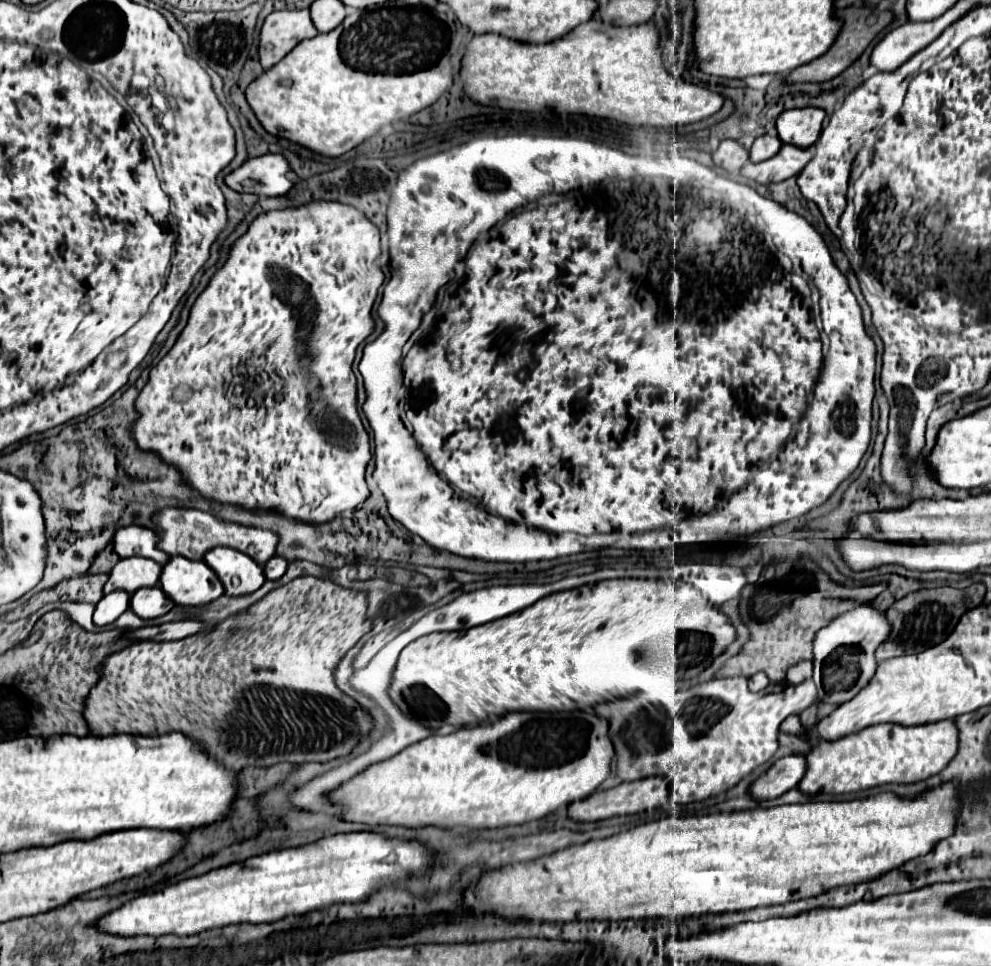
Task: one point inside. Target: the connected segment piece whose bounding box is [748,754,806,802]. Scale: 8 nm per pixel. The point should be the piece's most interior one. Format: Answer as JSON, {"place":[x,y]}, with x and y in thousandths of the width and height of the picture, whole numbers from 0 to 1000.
{"place":[790,802]}

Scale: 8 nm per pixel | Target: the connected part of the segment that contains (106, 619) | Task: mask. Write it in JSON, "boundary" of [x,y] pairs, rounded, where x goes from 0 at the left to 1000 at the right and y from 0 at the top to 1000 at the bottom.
{"boundary":[[[111,613],[107,615],[99,625],[95,634],[95,646],[97,648],[109,648],[117,644],[127,631],[129,631],[129,621],[131,617],[127,613]]]}

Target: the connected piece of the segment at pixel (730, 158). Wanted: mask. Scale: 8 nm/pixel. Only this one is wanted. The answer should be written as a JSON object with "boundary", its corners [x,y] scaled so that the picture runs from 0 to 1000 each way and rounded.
{"boundary":[[[729,145],[718,164],[725,174],[733,176],[735,180],[741,180],[755,168],[755,155],[743,145]]]}

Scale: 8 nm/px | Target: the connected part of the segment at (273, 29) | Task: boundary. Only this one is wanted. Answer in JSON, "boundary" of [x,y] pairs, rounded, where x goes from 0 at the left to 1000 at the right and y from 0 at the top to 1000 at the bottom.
{"boundary":[[[283,10],[268,17],[262,41],[260,58],[266,72],[281,66],[301,43],[307,39],[317,39],[321,31],[313,21],[311,10]]]}

